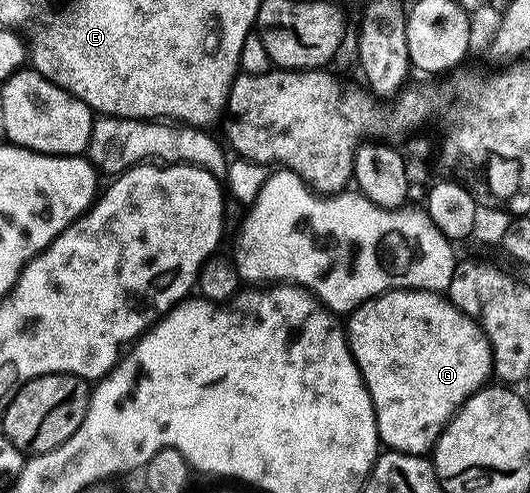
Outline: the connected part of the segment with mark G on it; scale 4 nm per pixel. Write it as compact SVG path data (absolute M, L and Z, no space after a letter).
M390 289L352 310L346 321L348 348L364 377L376 412L376 431L389 450L424 455L435 446L457 409L493 376L492 344L473 318L467 317L447 296L423 289Z

